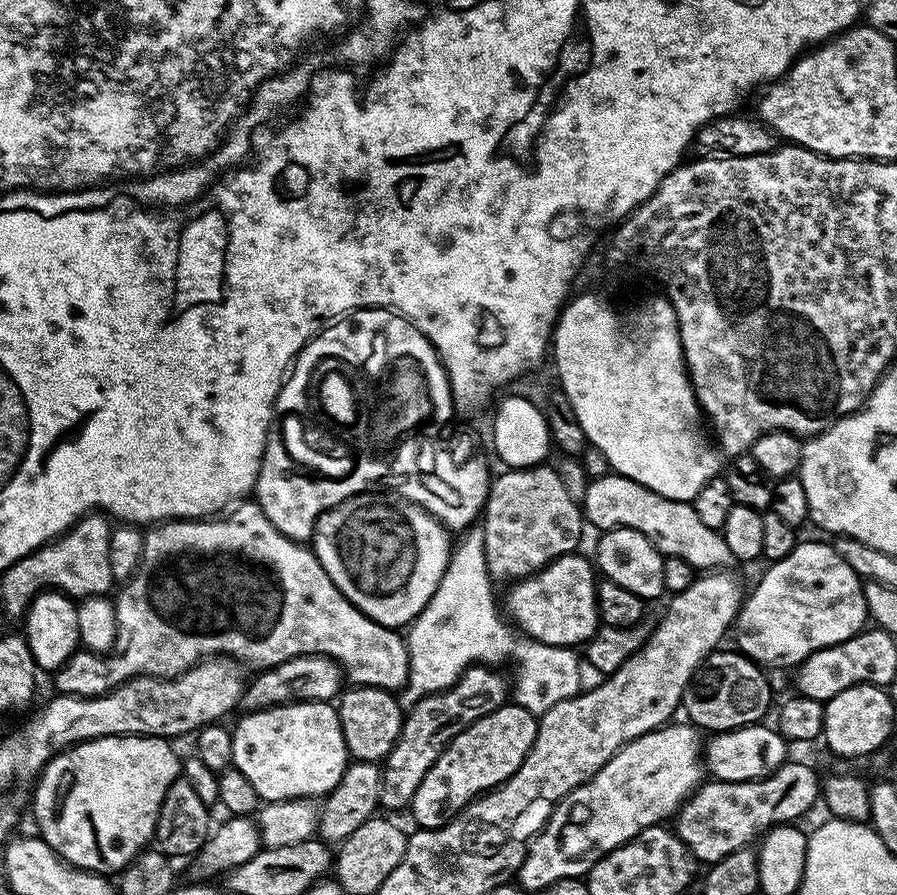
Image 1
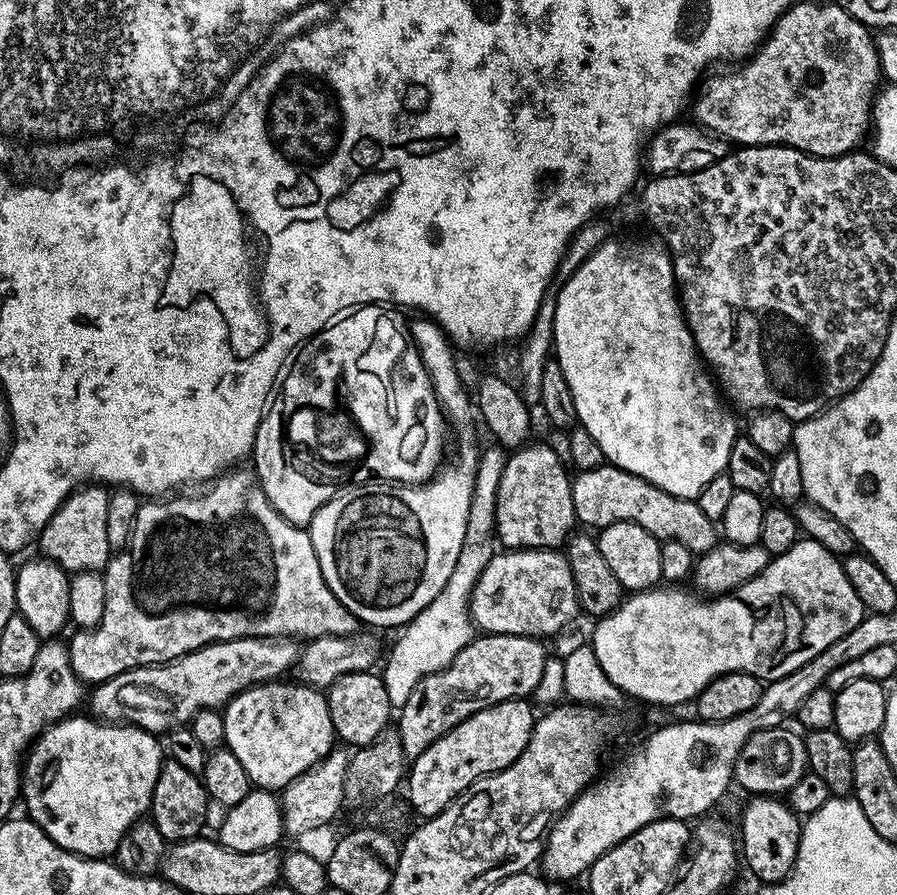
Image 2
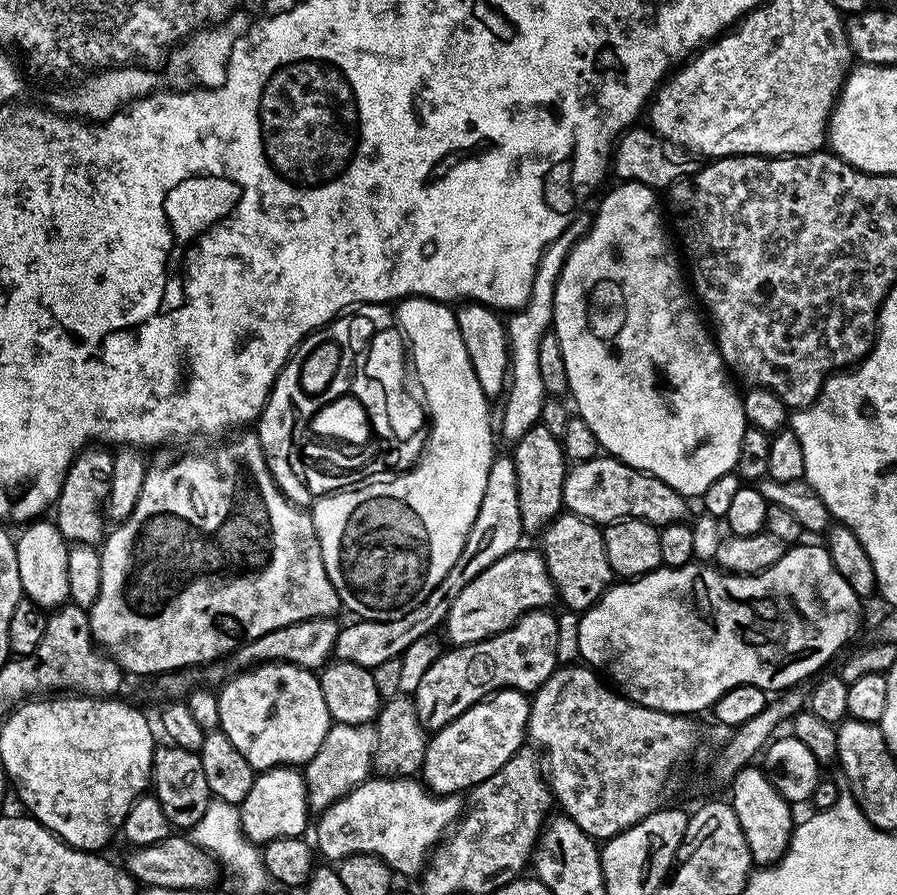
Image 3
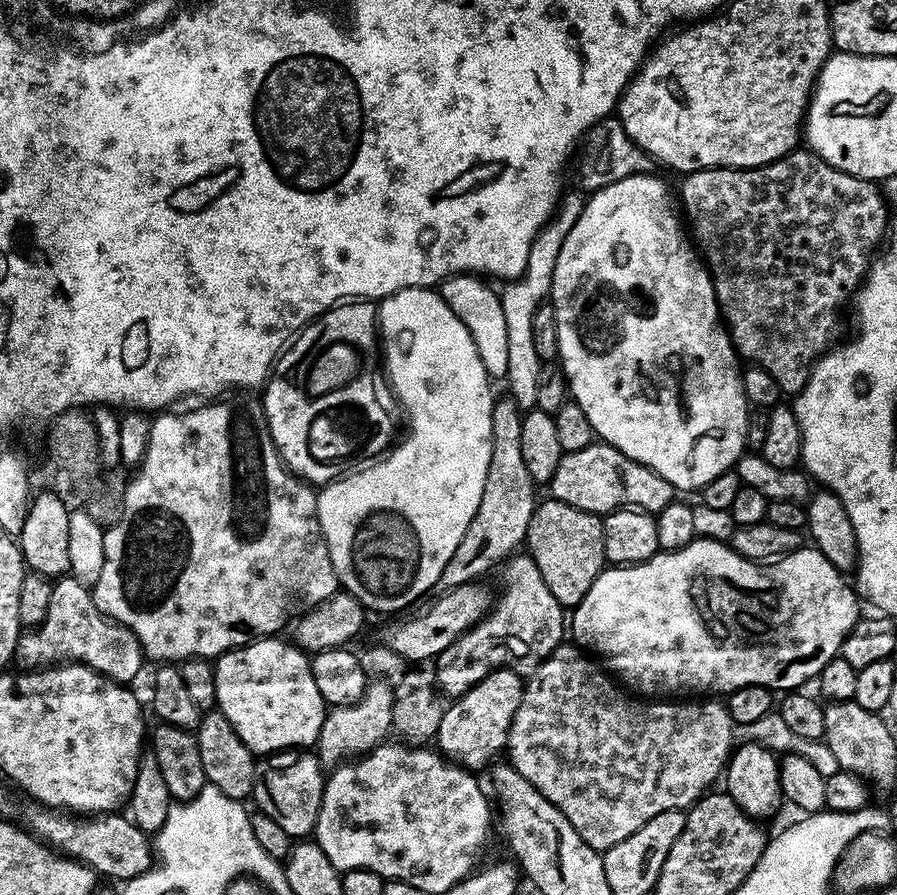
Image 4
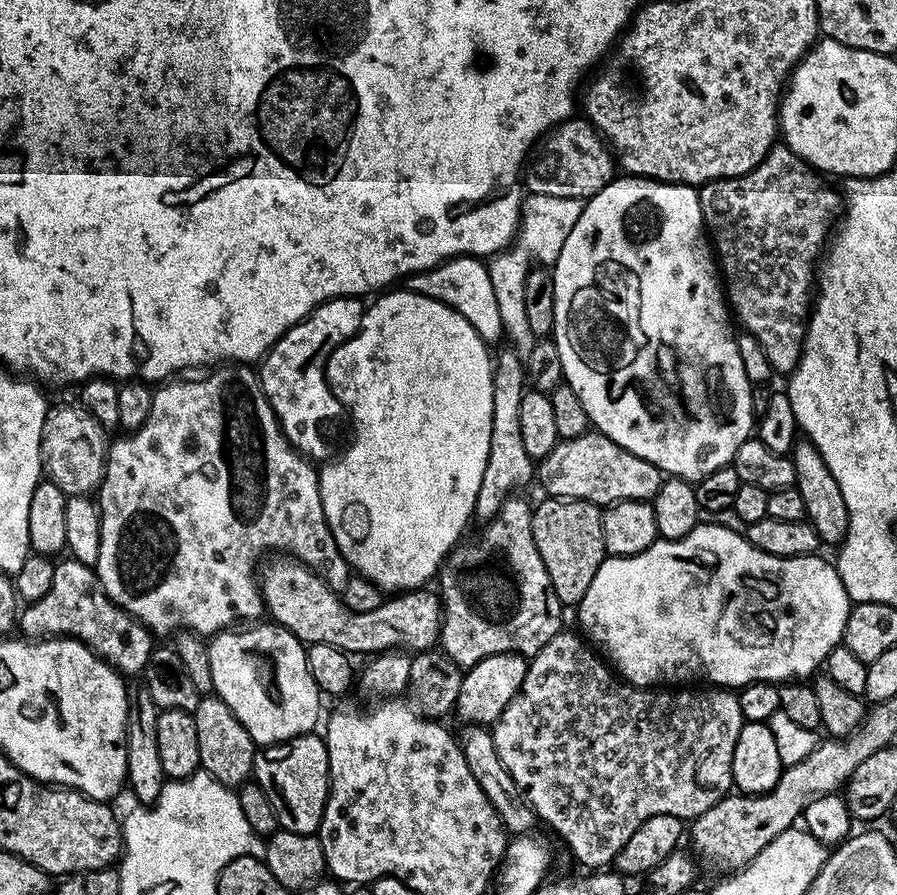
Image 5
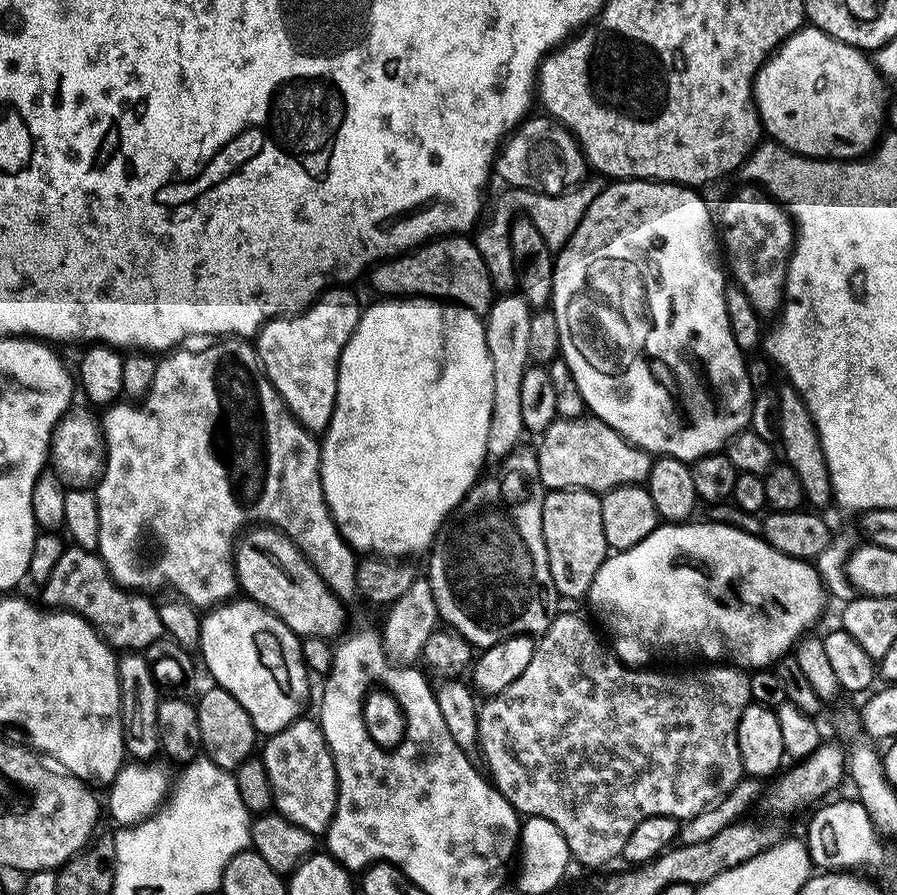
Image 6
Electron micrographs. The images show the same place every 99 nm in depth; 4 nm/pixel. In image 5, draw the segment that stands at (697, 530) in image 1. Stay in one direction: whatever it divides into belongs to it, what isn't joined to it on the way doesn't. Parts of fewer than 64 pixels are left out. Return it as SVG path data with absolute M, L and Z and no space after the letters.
M589 430L573 440L561 440L538 464L538 484L555 499L590 501L607 506L622 500L651 501L664 479L660 469L630 454L609 436Z

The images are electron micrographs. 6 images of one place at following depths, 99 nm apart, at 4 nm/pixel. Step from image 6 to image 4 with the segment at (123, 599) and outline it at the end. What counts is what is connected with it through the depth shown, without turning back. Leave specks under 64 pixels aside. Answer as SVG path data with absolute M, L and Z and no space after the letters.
M70 574L53 583L46 618L42 618L37 628L29 628L21 635L14 660L24 670L51 668L69 662L85 664L99 676L125 686L131 685L131 680L146 665L146 657L136 635L126 625L104 616L94 602L92 588Z

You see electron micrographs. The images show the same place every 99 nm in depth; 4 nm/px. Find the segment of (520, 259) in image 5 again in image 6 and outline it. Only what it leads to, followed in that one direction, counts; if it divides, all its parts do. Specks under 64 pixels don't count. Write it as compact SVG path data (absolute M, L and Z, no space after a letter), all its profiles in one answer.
M585 182L575 188L568 189L560 196L547 196L541 192L522 192L519 190L504 190L504 193L496 200L496 205L492 208L492 213L479 225L474 236L474 243L478 254L482 254L482 262L486 262L486 270L492 279L492 287L497 293L508 294L514 288L514 273L512 271L512 259L510 258L510 226L514 219L514 213L529 216L542 230L542 238L546 238L553 250L559 250L567 244L569 238L574 234L578 222L586 214L590 202L594 202L597 185Z

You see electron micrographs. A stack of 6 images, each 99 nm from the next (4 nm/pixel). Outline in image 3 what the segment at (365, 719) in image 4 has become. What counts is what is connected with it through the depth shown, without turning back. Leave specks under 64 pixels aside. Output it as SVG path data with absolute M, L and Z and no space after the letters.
M333 723L318 748L318 754L310 758L308 763L303 765L302 771L306 790L308 791L308 806L313 813L319 814L338 798L342 798L350 790L373 775L372 758L377 748L377 732L375 725Z

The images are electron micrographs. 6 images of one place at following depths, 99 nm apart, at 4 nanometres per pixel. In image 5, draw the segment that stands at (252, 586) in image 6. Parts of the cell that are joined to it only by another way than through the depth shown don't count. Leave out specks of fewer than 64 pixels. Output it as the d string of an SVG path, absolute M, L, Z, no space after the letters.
M268 554L259 561L258 583L260 594L264 598L264 607L267 615L281 628L290 630L300 643L307 646L310 644L329 644L338 646L338 650L349 654L356 652L370 652L379 654L391 652L397 646L409 653L426 652L437 647L440 638L440 625L442 623L442 605L440 597L435 591L413 590L385 598L374 610L359 612L350 610L343 602L341 593L333 590L322 577L317 576L311 568L300 563L299 560L287 554Z

